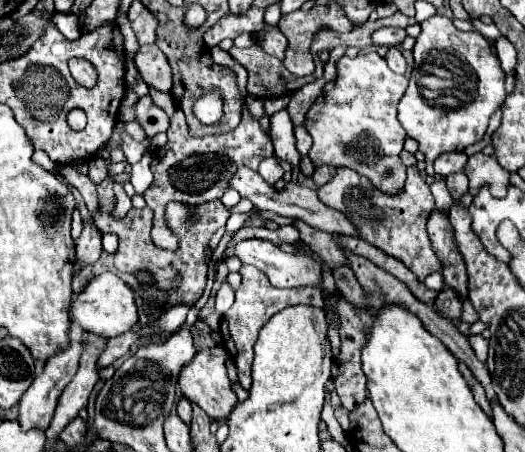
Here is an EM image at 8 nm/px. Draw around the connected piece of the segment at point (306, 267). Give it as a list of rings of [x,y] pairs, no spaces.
[[[244,240],[234,244],[234,256],[242,264],[260,268],[276,288],[322,284],[320,264],[306,254],[286,254],[266,240]]]

